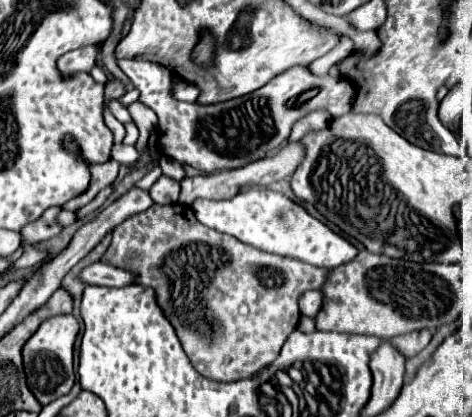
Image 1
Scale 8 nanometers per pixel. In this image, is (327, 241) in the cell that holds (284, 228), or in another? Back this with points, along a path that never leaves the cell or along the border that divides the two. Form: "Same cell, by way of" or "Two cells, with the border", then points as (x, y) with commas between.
Same cell, by way of (292, 233)

